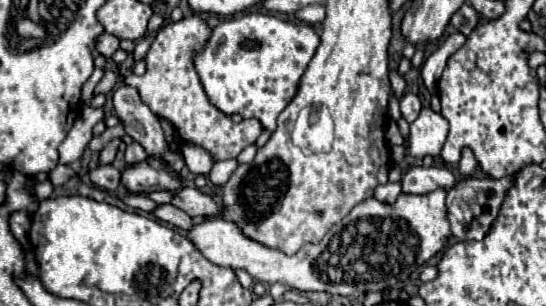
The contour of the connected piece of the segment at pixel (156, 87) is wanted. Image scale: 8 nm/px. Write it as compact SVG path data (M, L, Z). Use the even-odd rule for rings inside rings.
M189 16L163 26L145 56L147 72L143 76L127 76L125 84L135 86L141 94L141 100L151 108L151 112L171 122L183 142L205 148L213 160L227 160L237 158L243 148L253 144L263 132L263 126L257 118L241 120L235 124L207 100L207 94L193 66L193 58L205 48L209 36L211 28L199 16Z

